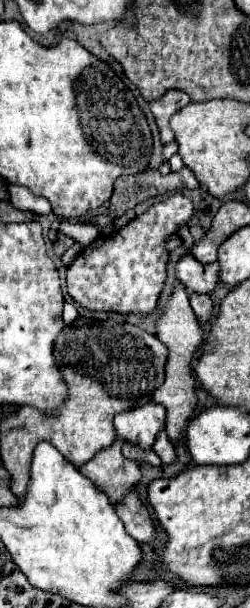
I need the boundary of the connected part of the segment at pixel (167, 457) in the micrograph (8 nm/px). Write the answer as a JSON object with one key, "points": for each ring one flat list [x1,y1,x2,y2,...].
{"points":[[162,430,162,434,158,434,158,438,154,442,154,452,160,456,162,464,170,464,174,460,174,444,170,442,166,430]]}

